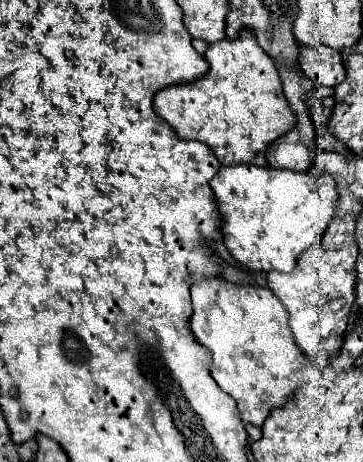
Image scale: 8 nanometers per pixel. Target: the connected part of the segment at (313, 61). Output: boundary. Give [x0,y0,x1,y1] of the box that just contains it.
[300,46,346,88]

